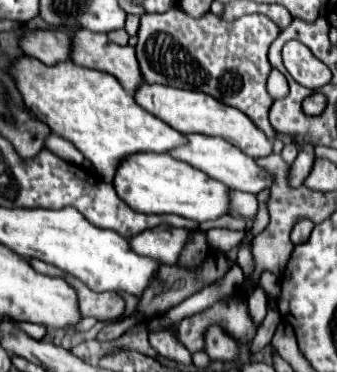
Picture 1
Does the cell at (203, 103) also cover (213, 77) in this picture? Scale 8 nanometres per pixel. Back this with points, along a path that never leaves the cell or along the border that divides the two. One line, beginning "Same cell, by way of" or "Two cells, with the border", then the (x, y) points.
Two cells, with the border (153, 83), (210, 94), (213, 98), (224, 102), (227, 106), (242, 110), (251, 118), (254, 125)

